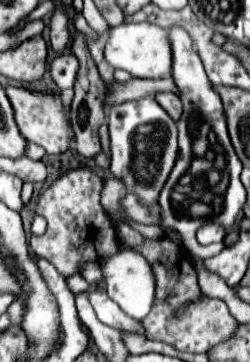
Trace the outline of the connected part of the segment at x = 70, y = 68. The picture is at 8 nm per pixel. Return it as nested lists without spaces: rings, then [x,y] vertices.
[[[72,53],[56,55],[50,61],[48,71],[52,75],[52,81],[58,85],[58,89],[72,89],[74,77],[76,77],[76,71],[78,71],[78,59]]]

